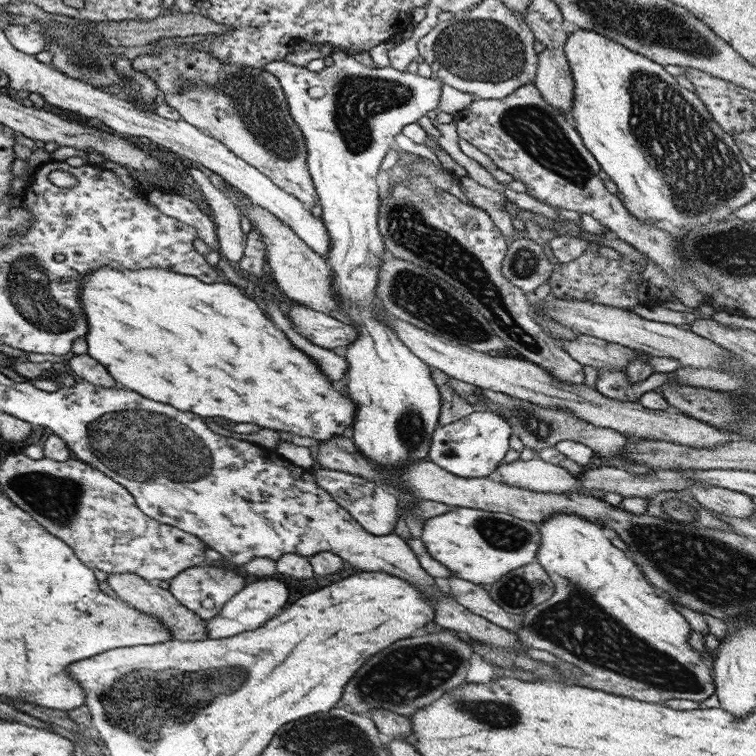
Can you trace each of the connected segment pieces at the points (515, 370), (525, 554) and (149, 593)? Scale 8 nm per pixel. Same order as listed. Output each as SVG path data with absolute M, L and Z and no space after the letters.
M385 314L383 318L376 318L376 320L383 320L404 346L428 367L432 366L456 380L472 383L492 391L503 392L508 396L524 399L540 406L570 409L580 419L596 426L608 427L621 432L623 435L640 436L641 439L712 449L725 446L735 440L735 437L726 430L710 426L704 421L690 418L676 410L650 410L650 408L644 408L639 402L622 402L606 398L598 390L589 388L585 384L559 382L546 370L525 359L499 355L492 357L488 353L437 336L434 332L430 333L417 328L410 322L401 320L392 314Z
M452 506L450 512L425 520L420 539L432 558L446 566L453 577L470 580L473 584L487 588L498 582L504 574L536 562L542 533L538 523L501 511Z
M110 574L107 580L110 588L116 592L126 605L134 607L142 613L150 613L162 621L164 627L170 629L172 639L180 641L200 641L206 639L206 621L198 614L188 610L168 589L161 588L157 582L141 578L138 574Z

